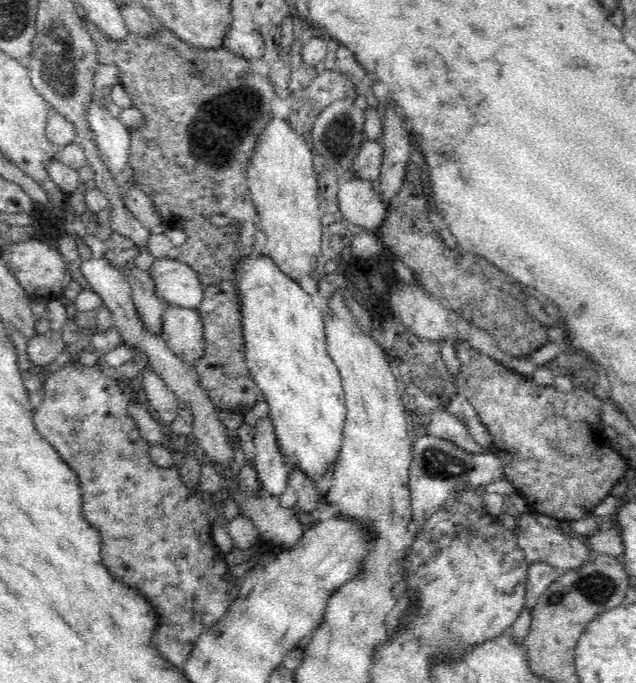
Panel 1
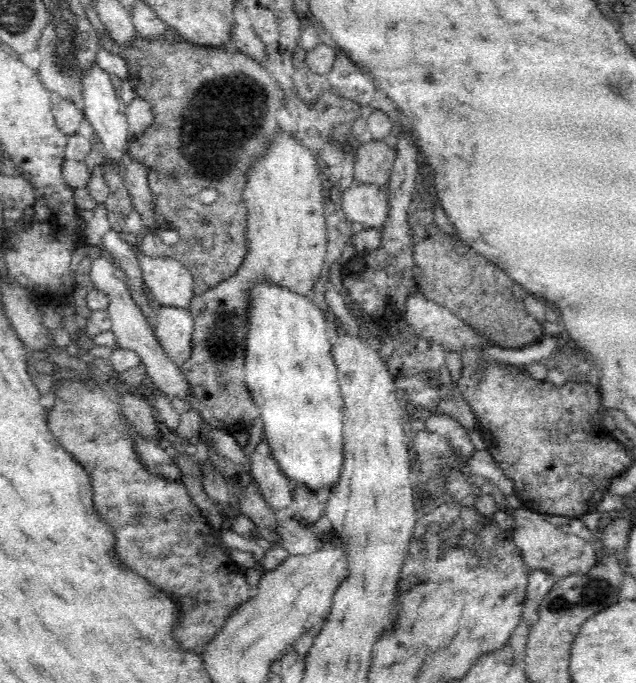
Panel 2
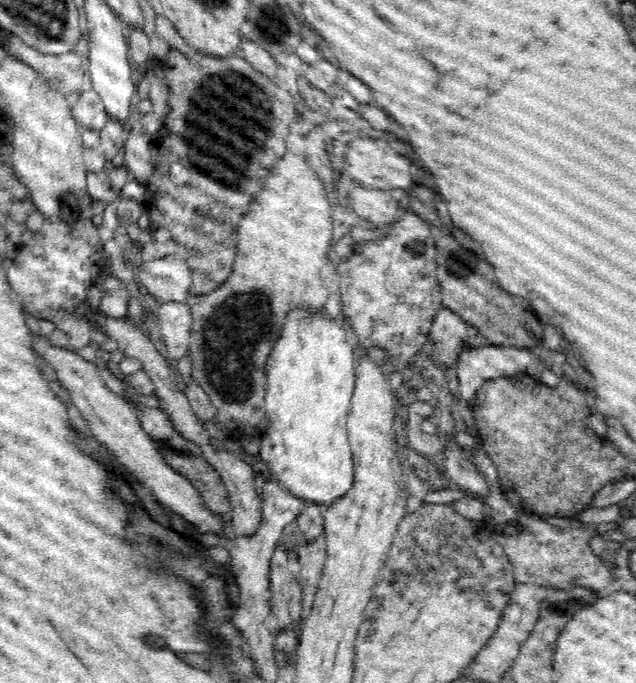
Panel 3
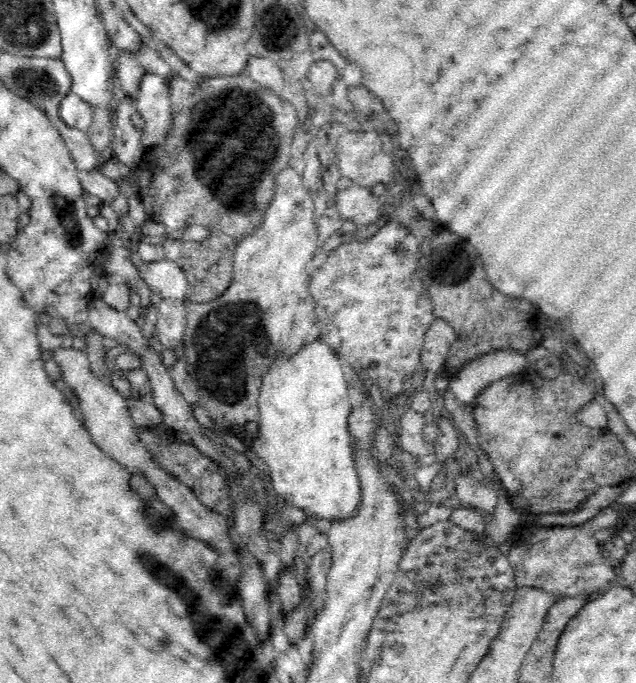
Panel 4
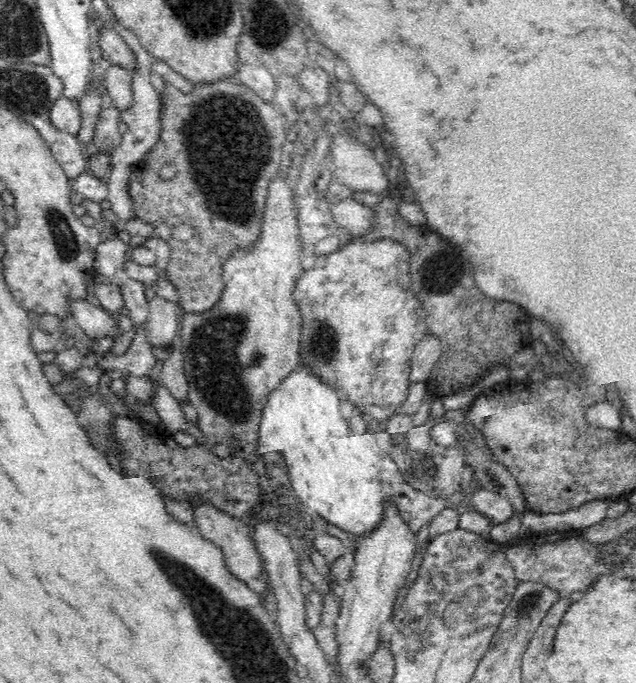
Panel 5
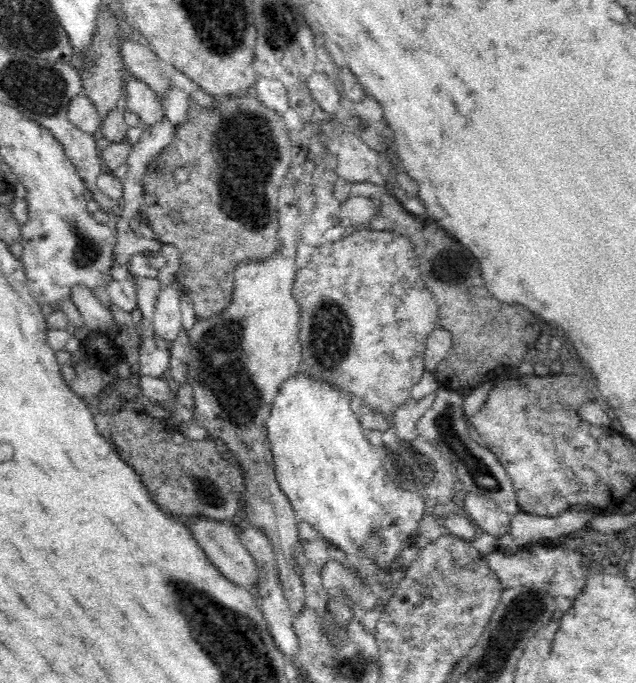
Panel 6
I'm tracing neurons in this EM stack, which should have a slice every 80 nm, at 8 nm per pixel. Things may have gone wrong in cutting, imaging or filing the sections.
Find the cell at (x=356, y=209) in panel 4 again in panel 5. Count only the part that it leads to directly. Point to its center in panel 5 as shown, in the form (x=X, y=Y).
(x=351, y=215)

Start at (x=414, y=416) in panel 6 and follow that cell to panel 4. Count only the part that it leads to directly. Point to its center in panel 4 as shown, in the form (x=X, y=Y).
(x=411, y=437)

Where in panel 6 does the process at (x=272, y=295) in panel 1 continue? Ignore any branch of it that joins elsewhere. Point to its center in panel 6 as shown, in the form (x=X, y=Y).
(x=323, y=462)

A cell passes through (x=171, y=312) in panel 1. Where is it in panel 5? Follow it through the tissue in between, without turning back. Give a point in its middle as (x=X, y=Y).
(x=163, y=325)

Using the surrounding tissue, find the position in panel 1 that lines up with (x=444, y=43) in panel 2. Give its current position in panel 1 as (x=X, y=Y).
(x=436, y=30)

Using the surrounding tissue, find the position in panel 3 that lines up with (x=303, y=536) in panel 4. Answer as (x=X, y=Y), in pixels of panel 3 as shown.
(x=302, y=533)

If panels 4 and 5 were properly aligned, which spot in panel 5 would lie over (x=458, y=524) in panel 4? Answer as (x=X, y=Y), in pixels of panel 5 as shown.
(x=470, y=524)

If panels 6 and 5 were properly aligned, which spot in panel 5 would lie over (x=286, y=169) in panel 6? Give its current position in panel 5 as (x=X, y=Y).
(x=277, y=170)

